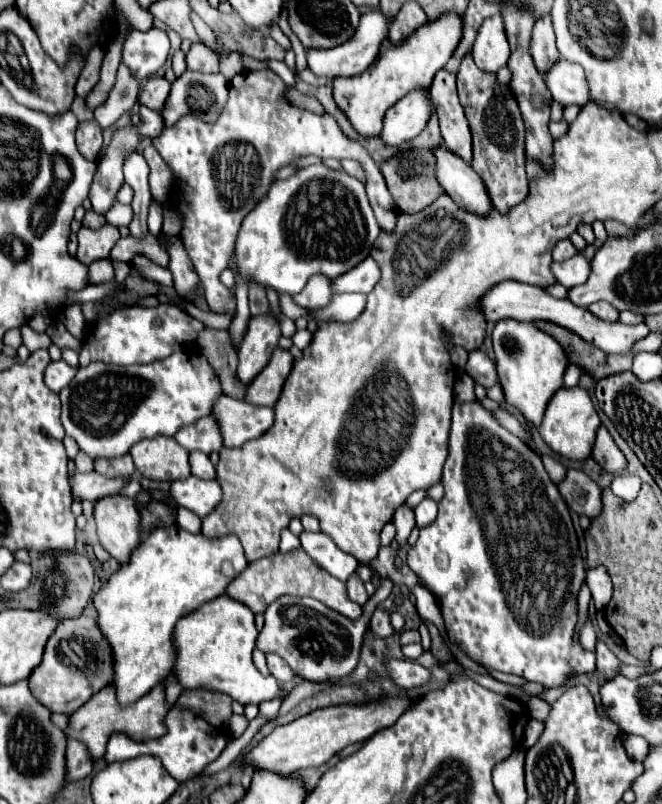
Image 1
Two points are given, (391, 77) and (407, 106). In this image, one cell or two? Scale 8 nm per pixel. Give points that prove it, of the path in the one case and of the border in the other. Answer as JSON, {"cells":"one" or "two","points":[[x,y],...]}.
{"cells":"two","points":[[380,136],[388,109],[391,109],[404,95],[407,95],[414,89],[429,87]]}

